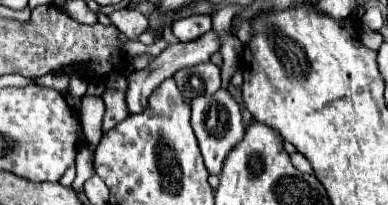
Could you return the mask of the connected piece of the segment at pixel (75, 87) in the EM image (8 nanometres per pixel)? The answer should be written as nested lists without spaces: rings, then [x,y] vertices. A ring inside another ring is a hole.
[[[72,77],[70,85],[68,85],[68,93],[72,93],[74,97],[82,97],[86,93],[86,87],[88,87],[88,81],[84,77]]]

